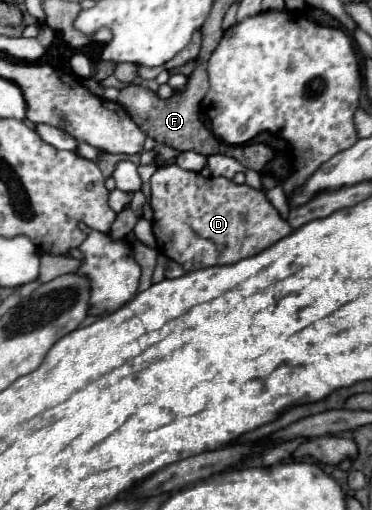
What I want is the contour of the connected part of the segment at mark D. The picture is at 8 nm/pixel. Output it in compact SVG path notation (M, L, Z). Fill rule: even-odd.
M162 165L150 177L150 189L150 207L154 211L152 227L158 249L172 261L180 263L186 271L236 263L244 257L258 255L266 247L292 233L292 227L272 207L264 191L252 189L248 185L236 185L226 177L202 177L200 173L186 171L178 165Z

